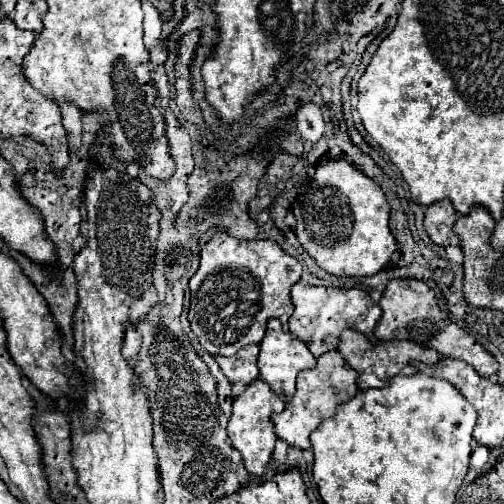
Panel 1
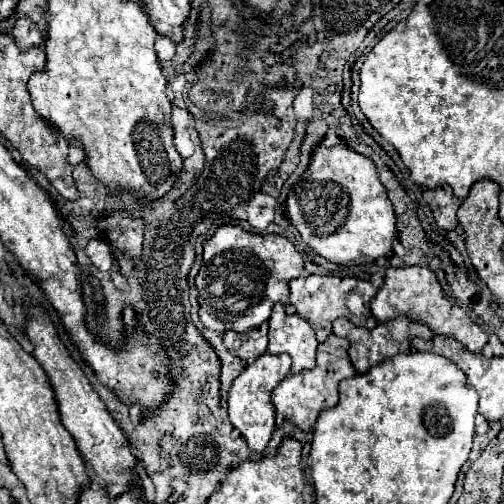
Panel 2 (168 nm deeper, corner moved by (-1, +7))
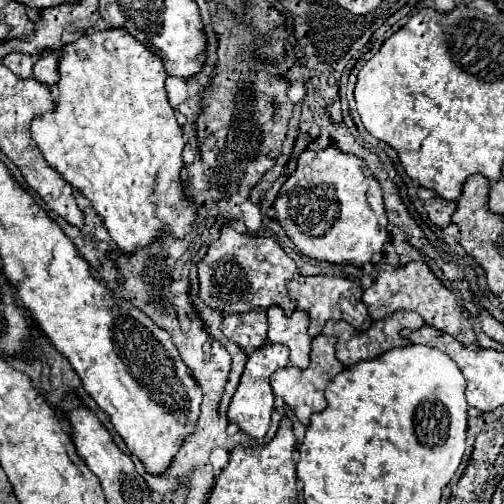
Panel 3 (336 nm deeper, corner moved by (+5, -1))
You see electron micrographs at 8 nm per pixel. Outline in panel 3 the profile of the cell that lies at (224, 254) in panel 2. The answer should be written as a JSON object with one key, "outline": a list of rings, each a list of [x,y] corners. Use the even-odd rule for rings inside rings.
{"outline":[[[231,226],[221,228],[221,236],[207,248],[207,254],[199,260],[199,298],[213,310],[223,316],[229,314],[243,314],[251,310],[269,310],[271,306],[281,306],[283,312],[289,316],[293,314],[293,302],[287,296],[287,282],[297,272],[295,262],[285,254],[285,250],[273,240],[265,236],[247,236],[239,234]]]}

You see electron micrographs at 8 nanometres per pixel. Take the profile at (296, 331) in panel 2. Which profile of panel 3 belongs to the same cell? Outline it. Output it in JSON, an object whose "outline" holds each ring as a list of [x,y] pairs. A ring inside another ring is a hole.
{"outline":[[[279,306],[267,310],[269,318],[269,344],[283,344],[291,350],[291,364],[299,370],[309,366],[309,352],[311,352],[311,338],[307,334],[309,316],[305,312],[295,310],[291,316],[285,316]]]}

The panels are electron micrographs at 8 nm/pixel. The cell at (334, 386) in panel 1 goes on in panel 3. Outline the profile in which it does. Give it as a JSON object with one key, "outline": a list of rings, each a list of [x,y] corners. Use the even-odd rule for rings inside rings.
{"outline":[[[319,334],[313,344],[311,344],[311,364],[305,370],[299,368],[281,368],[271,376],[271,388],[275,396],[281,396],[283,402],[295,412],[295,416],[299,418],[299,422],[303,426],[309,424],[309,416],[313,412],[321,412],[327,408],[327,400],[325,400],[325,388],[327,384],[333,380],[333,376],[337,376],[343,370],[343,364],[335,358],[335,338],[333,336],[323,336]]]}

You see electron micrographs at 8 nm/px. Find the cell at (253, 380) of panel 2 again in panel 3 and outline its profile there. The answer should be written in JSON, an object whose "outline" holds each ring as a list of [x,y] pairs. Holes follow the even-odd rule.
{"outline":[[[269,344],[269,346],[257,348],[249,354],[241,382],[239,382],[239,386],[231,398],[229,410],[227,410],[227,420],[231,424],[237,424],[239,430],[245,432],[249,438],[255,438],[255,440],[265,438],[265,434],[269,430],[269,422],[271,422],[271,412],[273,412],[273,392],[269,388],[269,378],[273,372],[277,372],[285,366],[289,366],[289,350],[285,346]]]}

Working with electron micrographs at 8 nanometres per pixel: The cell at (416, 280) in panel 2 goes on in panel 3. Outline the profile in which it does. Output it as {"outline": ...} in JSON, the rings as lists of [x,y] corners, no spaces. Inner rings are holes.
{"outline":[[[409,262],[403,268],[383,266],[377,280],[373,282],[373,286],[363,292],[363,302],[369,310],[371,320],[375,320],[375,322],[383,320],[385,316],[389,316],[397,310],[411,310],[411,312],[417,312],[425,320],[427,326],[451,334],[463,346],[475,344],[473,328],[463,318],[463,314],[455,302],[455,296],[439,282],[439,278],[435,278],[435,274],[431,272],[431,268],[425,262]]]}

